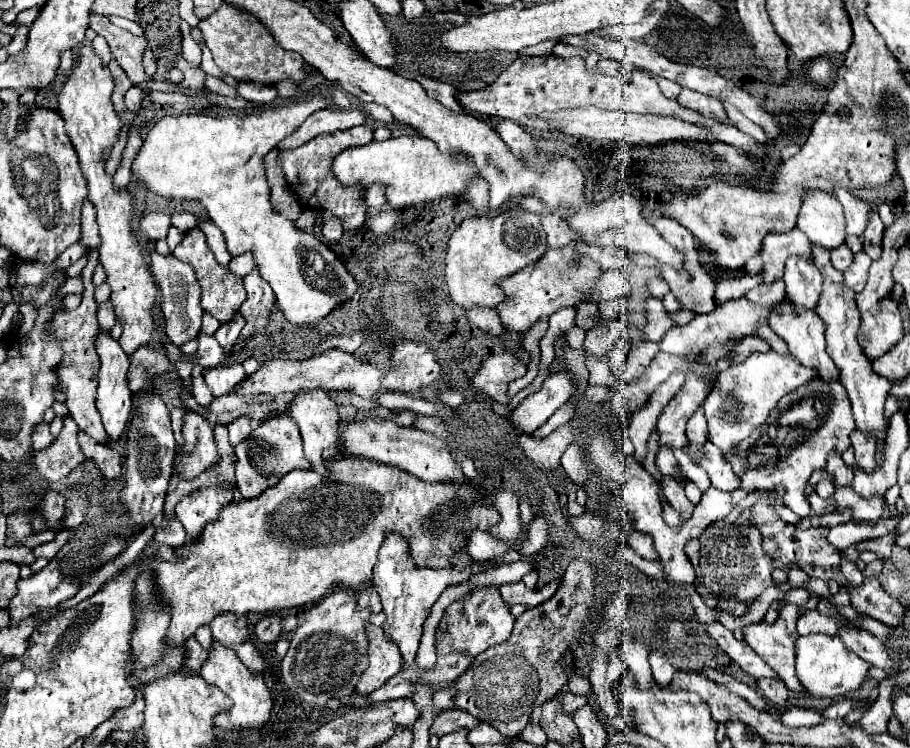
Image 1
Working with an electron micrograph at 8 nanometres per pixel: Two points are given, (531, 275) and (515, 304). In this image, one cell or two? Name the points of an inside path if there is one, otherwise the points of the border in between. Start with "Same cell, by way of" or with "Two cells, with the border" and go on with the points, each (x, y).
Same cell, by way of (527, 290)

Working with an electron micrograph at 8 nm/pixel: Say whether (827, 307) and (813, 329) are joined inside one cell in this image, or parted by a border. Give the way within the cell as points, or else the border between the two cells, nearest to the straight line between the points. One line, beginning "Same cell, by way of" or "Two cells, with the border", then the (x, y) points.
Two cells, with the border (813, 310), (825, 324), (825, 349), (828, 351), (829, 357), (832, 357), (832, 360), (836, 363), (837, 369), (840, 369), (841, 383)

